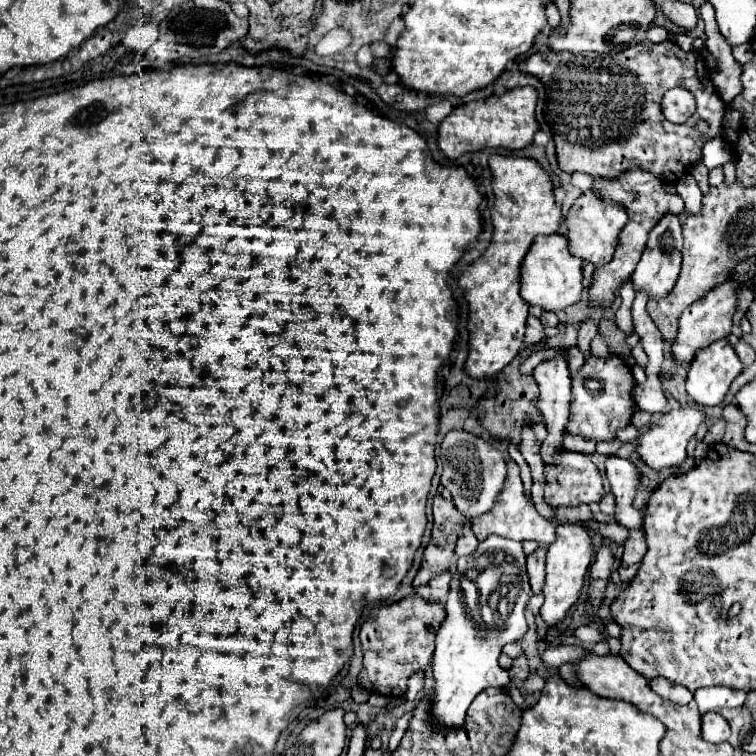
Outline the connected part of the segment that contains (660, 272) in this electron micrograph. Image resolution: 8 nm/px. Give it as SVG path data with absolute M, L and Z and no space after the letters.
M665 214L661 218L661 222L657 222L655 228L649 232L649 242L643 252L643 258L631 276L635 290L645 290L649 296L655 296L655 298L669 294L669 290L673 290L673 282L677 280L677 274L681 270L681 250L683 250L681 220L675 214Z

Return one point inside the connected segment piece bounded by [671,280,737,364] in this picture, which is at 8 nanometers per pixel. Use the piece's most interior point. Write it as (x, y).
(711, 318)

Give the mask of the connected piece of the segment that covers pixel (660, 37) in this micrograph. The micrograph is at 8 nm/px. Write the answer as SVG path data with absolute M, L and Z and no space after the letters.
M653 26L653 28L649 28L649 30L645 30L643 32L643 36L649 40L649 42L665 42L665 40L669 40L669 32L663 28L663 26Z

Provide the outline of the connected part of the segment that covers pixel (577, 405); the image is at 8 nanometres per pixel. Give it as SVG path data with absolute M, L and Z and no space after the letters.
M589 354L585 364L573 374L573 388L571 388L571 408L569 408L569 422L565 430L571 434L579 434L587 440L613 440L619 428L625 428L631 422L635 412L635 400L631 396L631 388L635 386L635 378L631 368L619 358L599 358Z

